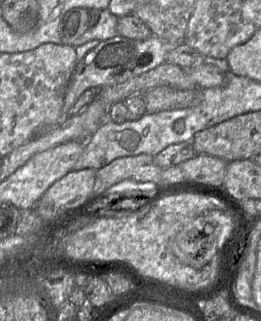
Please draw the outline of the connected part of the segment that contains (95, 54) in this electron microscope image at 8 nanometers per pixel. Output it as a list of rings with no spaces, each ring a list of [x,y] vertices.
[[[116,35],[113,38],[101,41],[76,65],[64,97],[61,122],[69,118],[70,108],[88,88],[117,85],[154,69],[166,62],[167,54],[178,44],[164,41],[155,35],[147,39],[129,39]]]

